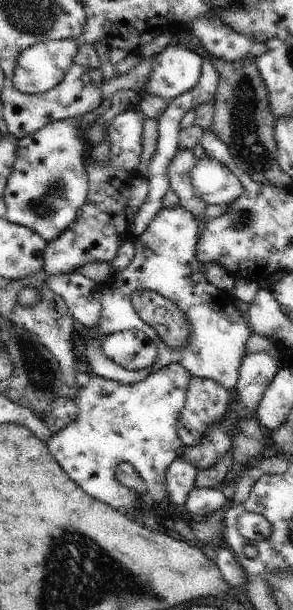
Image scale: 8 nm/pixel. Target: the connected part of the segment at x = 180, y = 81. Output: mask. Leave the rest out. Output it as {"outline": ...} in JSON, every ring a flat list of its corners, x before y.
{"outline":[[169,44,154,59,153,71,141,94,149,93,172,101,200,81,204,59,190,49]]}

